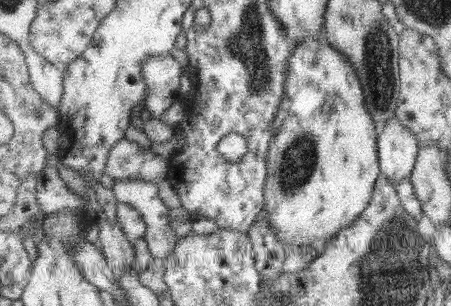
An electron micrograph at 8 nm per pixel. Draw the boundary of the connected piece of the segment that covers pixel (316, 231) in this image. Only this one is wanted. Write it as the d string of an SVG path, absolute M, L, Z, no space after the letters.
M320 36L319 38L306 38L305 40L302 40L301 42L297 43L297 46L293 48L292 55L289 57L288 62L288 71L287 71L287 78L285 81L285 94L283 97L283 102L281 105L281 109L278 112L277 115L277 121L274 124L276 135L273 137L273 141L270 143L270 149L269 149L269 156L268 156L268 169L269 169L269 175L268 179L266 179L266 188L265 188L265 198L266 198L266 207L265 207L265 214L268 219L270 219L270 225L272 225L272 229L279 235L279 238L281 239L281 242L286 245L287 250L289 250L290 246L296 246L297 248L307 248L310 246L312 249L316 249L321 251L322 247L326 243L328 243L337 233L340 233L342 229L346 229L346 227L352 227L352 223L356 223L356 219L366 211L366 207L369 207L370 200L373 198L374 191L377 187L378 183L378 177L380 177L380 167L378 165L381 165L380 159L379 159L379 153L378 153L378 133L376 133L376 125L374 125L374 118L371 114L371 111L367 107L366 103L366 96L365 96L365 89L363 88L363 83L361 82L361 77L358 75L358 70L354 67L354 64L349 60L349 57L343 52L340 51L336 46L333 46L328 40L324 37Z

